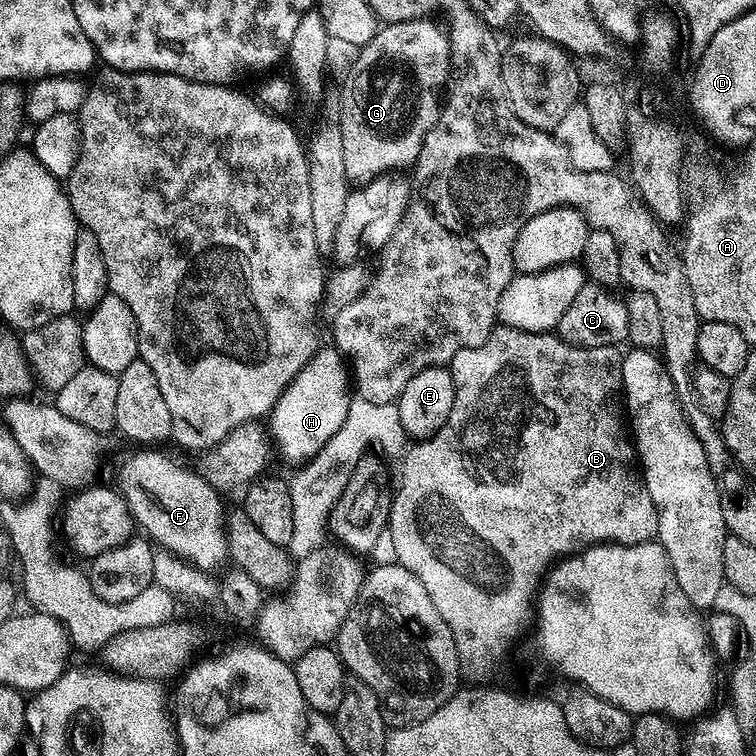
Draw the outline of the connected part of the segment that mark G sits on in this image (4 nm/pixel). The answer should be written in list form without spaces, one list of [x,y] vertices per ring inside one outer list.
[[[432,18],[394,22],[377,27],[374,38],[355,53],[356,61],[340,88],[340,117],[338,123],[342,134],[342,166],[346,178],[356,186],[363,186],[380,176],[389,175],[392,168],[411,169],[424,145],[426,134],[436,127],[442,111],[440,87],[450,80],[452,55],[448,34],[436,25]]]

